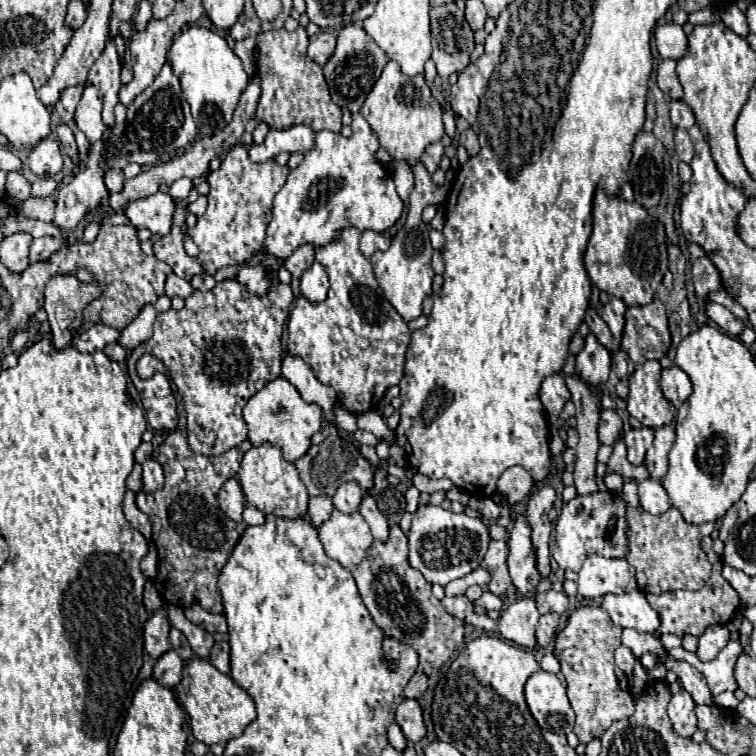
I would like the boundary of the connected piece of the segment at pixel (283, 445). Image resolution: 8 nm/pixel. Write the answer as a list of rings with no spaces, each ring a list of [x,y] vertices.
[[[278,377],[274,381],[268,381],[258,393],[254,393],[246,407],[244,407],[244,419],[248,425],[248,439],[252,445],[258,443],[272,443],[278,445],[284,453],[284,459],[294,463],[298,457],[302,457],[310,447],[310,437],[320,431],[322,425],[322,409],[316,403],[306,403],[298,389],[286,379]]]

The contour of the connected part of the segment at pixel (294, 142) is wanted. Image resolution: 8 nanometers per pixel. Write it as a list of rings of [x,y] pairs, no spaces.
[[[306,125],[290,127],[286,131],[270,129],[266,135],[266,141],[262,145],[250,147],[250,159],[256,163],[264,163],[274,159],[278,153],[306,153],[308,149],[314,149],[316,145],[316,131]]]

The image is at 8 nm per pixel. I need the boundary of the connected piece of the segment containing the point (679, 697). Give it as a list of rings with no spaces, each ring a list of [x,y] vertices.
[[[686,691],[672,695],[672,699],[668,703],[668,715],[670,715],[672,729],[680,737],[692,737],[692,733],[698,729],[696,727],[698,721],[694,715],[694,701],[690,699],[690,693],[686,693]]]

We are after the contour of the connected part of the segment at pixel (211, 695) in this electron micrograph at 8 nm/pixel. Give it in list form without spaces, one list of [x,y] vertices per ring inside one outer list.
[[[194,657],[186,663],[184,679],[176,687],[176,695],[180,705],[190,715],[192,735],[204,745],[212,745],[220,741],[226,743],[234,739],[242,735],[246,725],[256,719],[254,699],[242,687],[238,687],[230,675],[220,673],[208,659]]]

